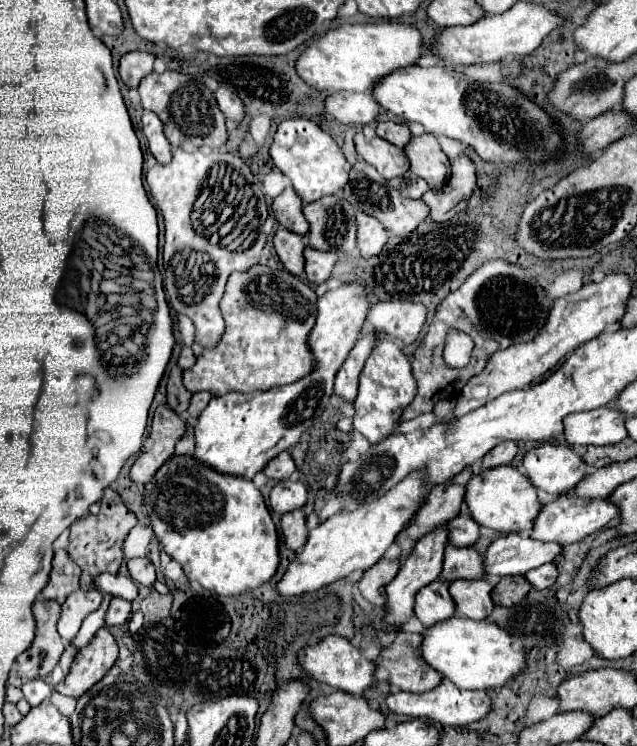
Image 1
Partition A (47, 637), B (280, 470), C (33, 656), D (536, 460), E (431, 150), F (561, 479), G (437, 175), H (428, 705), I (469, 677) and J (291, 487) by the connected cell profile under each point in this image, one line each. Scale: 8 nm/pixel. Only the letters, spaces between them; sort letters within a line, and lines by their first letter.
A C
B
D F
E G
H
I
J

